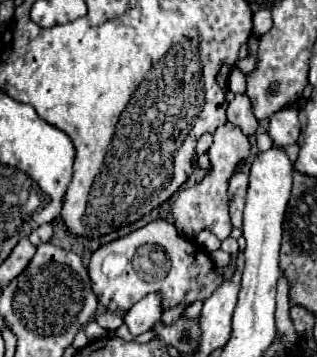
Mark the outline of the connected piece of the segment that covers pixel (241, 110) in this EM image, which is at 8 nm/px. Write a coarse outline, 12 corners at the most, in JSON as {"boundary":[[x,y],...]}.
{"boundary":[[235,94],[227,120],[253,134],[259,126],[247,94]]}

